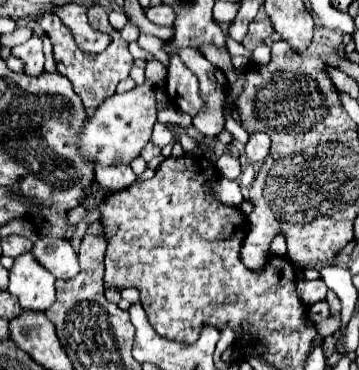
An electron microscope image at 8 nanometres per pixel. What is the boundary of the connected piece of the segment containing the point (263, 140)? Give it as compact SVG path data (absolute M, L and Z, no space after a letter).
M252 132L246 144L246 158L250 162L264 162L270 154L270 136L266 132Z

